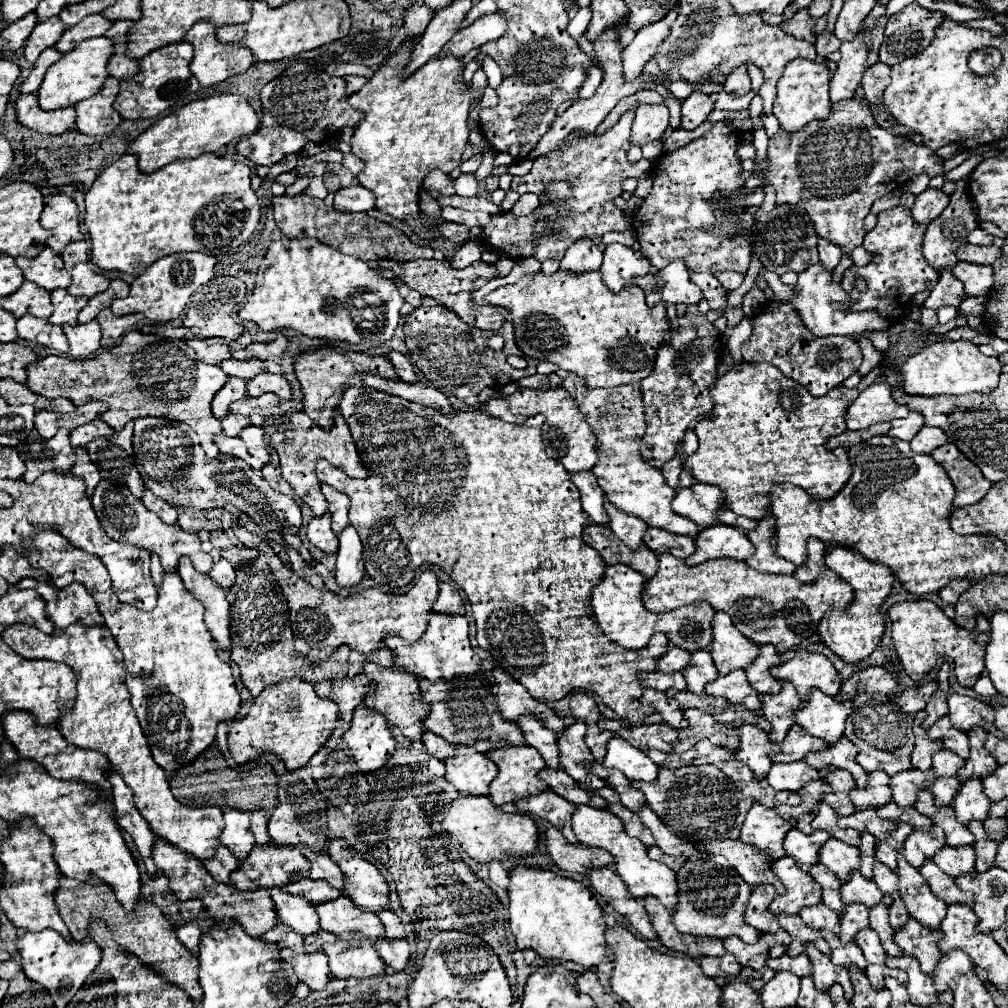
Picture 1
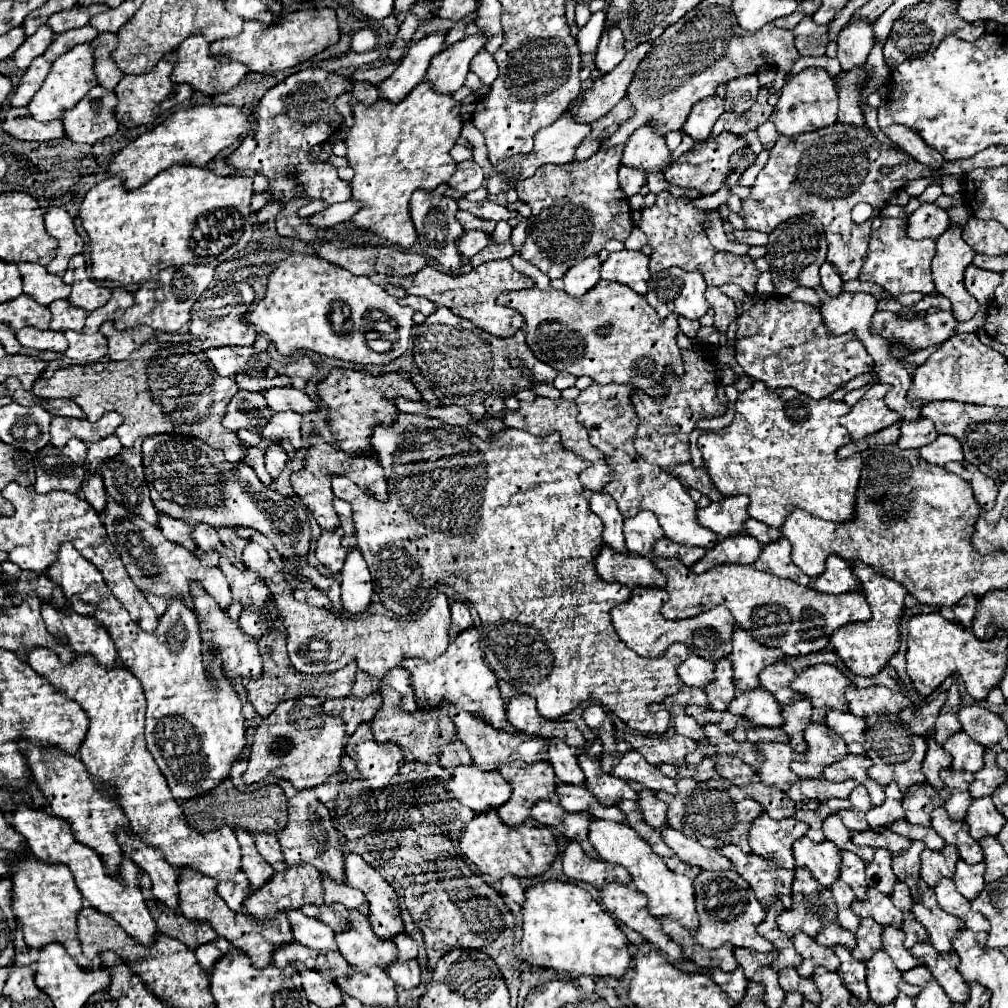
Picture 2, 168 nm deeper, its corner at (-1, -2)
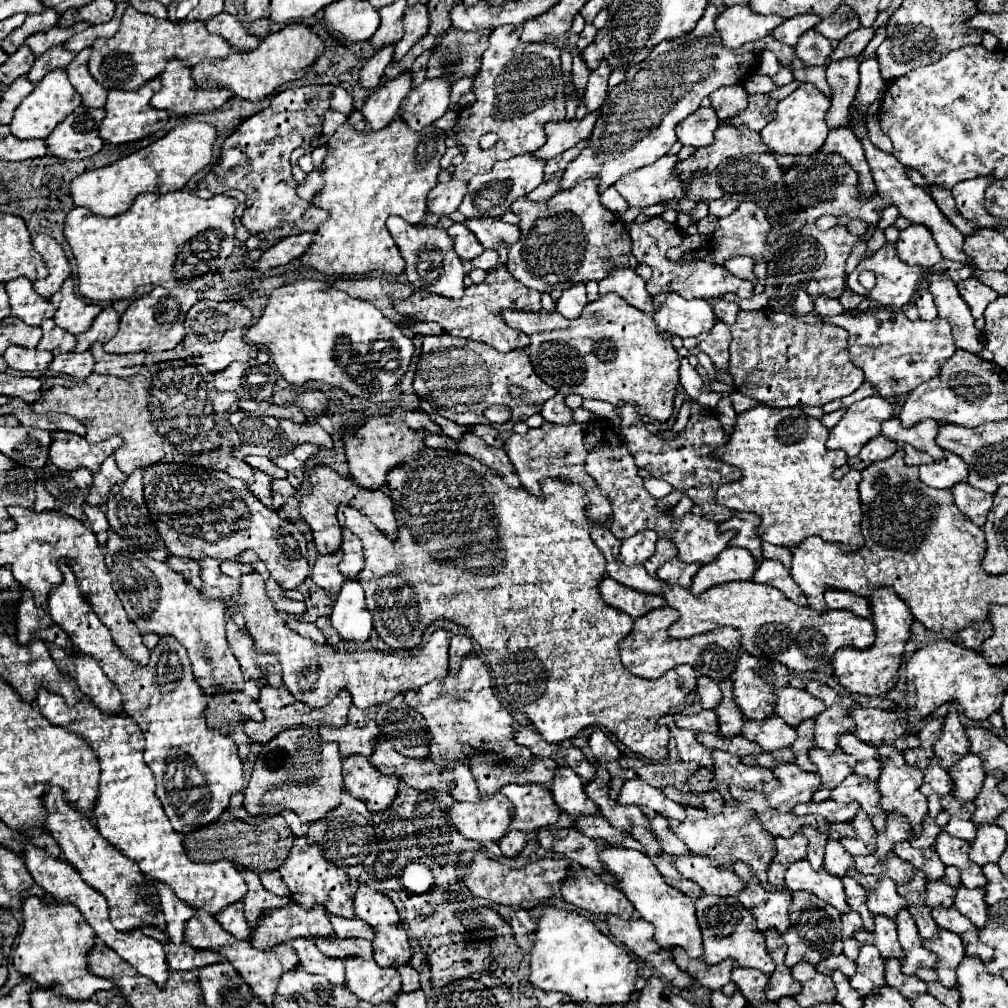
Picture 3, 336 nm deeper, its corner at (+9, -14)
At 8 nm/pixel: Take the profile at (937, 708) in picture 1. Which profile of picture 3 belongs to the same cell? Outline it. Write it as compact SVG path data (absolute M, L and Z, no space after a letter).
M948 712L944 718L944 726L940 730L938 740L934 742L934 754L942 768L950 768L962 754L966 754L970 742L966 742L964 728L958 720L956 712Z

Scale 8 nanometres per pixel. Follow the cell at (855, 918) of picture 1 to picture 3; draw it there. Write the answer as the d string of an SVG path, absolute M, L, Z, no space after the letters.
M862 944L860 954L856 960L856 974L850 978L850 984L866 996L872 988L886 984L884 974L882 974L882 956L872 944Z

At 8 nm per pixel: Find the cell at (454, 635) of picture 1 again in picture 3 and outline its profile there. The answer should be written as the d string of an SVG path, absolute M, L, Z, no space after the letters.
M474 654L462 658L458 674L448 674L446 678L436 678L416 690L408 690L404 694L404 702L426 720L428 734L432 736L428 748L436 764L448 762L454 766L456 760L466 764L466 758L462 754L464 744L474 746L476 750L500 754L504 760L516 760L520 764L532 762L532 752L526 746L518 746L514 742L514 720L494 696L486 664Z

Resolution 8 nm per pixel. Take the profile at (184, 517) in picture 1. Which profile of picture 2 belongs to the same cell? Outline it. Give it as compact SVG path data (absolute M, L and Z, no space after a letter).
M198 524L194 528L194 542L200 546L202 552L224 552L222 543L218 538L216 528L208 526L208 524Z

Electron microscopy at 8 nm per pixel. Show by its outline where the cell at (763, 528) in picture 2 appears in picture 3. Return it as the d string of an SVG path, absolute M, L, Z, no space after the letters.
M762 542L762 554L764 554L764 558L768 558L768 560L780 560L784 566L790 568L790 552L788 552L788 548L772 546L772 544Z

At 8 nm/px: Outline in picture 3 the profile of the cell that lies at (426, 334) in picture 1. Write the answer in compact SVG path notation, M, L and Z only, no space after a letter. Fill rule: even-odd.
M446 332L422 338L422 354L416 362L414 390L420 398L428 400L440 416L462 426L488 424L488 420L484 418L484 410L494 404L508 406L510 422L520 422L532 414L538 414L542 404L556 394L552 386L544 384L534 374L530 358L524 350L518 348L512 352L498 352L484 342L456 338ZM512 384L524 388L524 394L520 398L512 398L508 394L508 388Z

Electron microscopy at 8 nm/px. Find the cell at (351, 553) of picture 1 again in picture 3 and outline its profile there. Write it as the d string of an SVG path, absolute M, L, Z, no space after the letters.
M346 580L332 606L332 626L344 640L366 642L372 634L372 616L366 608L364 590L358 580Z

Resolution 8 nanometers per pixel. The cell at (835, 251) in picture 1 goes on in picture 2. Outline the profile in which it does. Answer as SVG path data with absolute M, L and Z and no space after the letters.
M828 262L822 264L820 268L820 276L822 276L822 288L826 294L832 294L832 298L836 298L836 294L842 292L842 280L840 280L840 274L834 266L830 266Z

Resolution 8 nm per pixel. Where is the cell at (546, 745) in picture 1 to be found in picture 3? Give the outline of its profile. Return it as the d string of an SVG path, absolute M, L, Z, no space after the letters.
M560 766L552 778L552 796L560 810L578 816L578 814L598 814L594 802L584 794L584 784L568 766Z

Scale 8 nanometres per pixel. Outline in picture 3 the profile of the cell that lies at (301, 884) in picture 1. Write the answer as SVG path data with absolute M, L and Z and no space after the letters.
M312 938L314 944L326 956L346 958L346 954L356 954L362 958L372 958L372 942L362 938Z

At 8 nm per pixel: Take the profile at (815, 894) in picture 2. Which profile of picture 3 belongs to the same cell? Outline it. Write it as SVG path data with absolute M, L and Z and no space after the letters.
M792 892L792 906L790 906L790 928L782 934L788 952L784 964L792 968L800 960L808 960L810 964L820 962L826 954L840 954L842 952L842 924L840 912L818 898L812 892Z

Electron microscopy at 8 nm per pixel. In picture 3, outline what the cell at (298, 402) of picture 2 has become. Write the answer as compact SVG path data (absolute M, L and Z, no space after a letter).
M278 420L280 422L280 428L284 430L284 434L294 442L310 442L310 444L316 444L316 446L326 446L326 448L332 448L332 438L326 430L320 428L320 424L310 424L310 422L304 422L304 424L296 424L292 420Z

